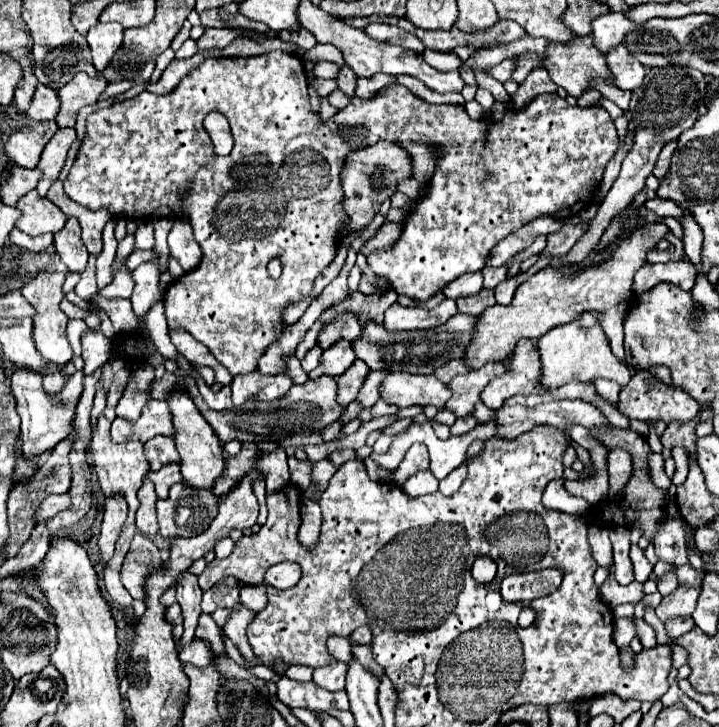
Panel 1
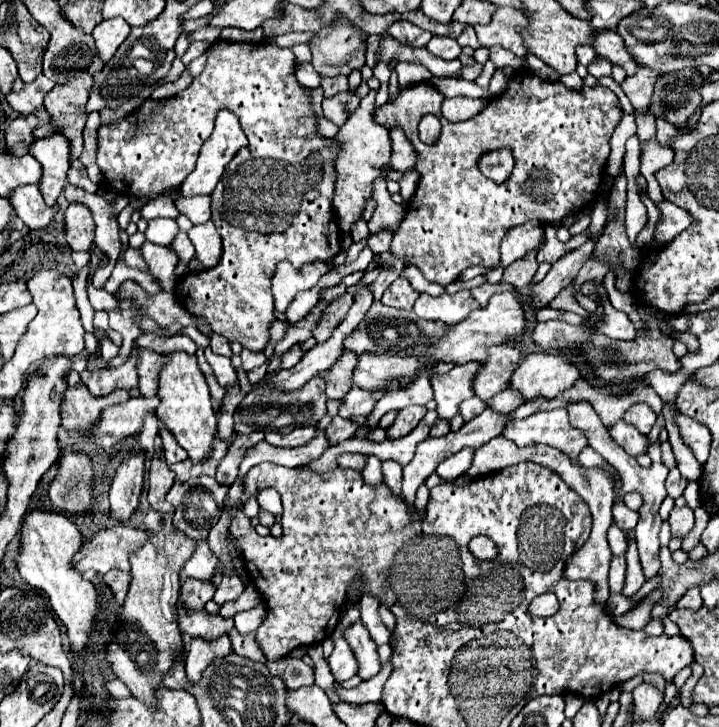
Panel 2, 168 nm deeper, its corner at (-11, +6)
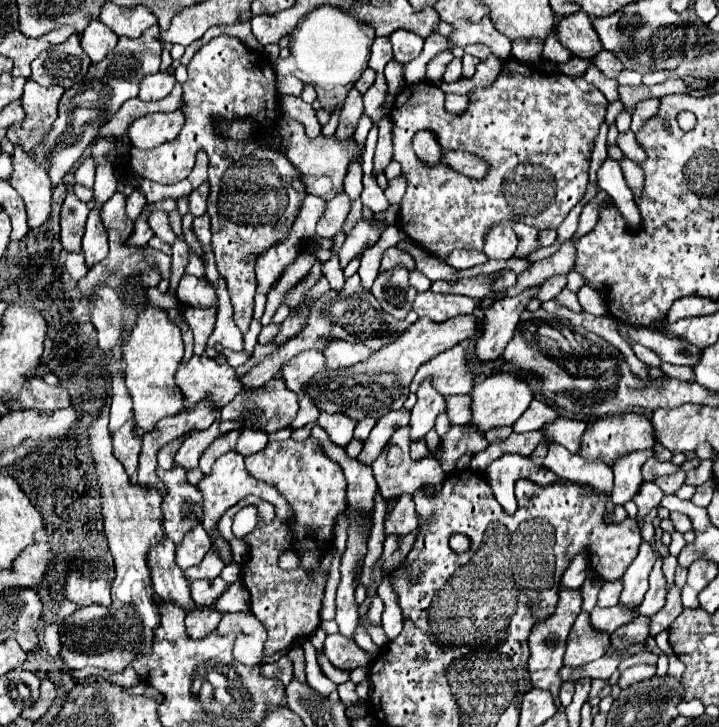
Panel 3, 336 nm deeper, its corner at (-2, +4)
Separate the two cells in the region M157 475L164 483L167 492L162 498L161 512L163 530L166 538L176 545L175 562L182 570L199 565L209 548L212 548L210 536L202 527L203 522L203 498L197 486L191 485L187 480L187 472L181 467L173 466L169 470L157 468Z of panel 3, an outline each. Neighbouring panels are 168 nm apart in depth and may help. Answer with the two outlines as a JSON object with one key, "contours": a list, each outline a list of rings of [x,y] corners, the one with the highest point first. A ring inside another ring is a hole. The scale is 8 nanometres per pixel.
{"contours":[[[[181,467],[156,471],[167,490],[161,502],[163,530],[166,538],[177,546],[196,524],[203,522],[202,494],[189,483],[186,470]]],[[[196,524],[176,546],[175,562],[182,570],[199,565],[209,548],[212,548],[210,536],[202,524]]]]}

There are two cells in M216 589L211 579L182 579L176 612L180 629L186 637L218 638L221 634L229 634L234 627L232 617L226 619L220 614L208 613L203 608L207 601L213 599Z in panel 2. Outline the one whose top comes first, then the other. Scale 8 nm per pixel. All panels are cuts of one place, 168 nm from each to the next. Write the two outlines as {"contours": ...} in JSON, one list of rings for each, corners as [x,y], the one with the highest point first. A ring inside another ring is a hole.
{"contours":[[[[192,577],[184,578],[181,582],[179,598],[185,606],[193,610],[203,609],[207,601],[213,599],[217,586],[209,581],[198,580]]],[[[178,598],[176,601],[177,621],[182,633],[188,637],[218,638],[221,634],[229,634],[234,627],[232,617],[208,613],[206,609],[193,610],[184,605]]]]}

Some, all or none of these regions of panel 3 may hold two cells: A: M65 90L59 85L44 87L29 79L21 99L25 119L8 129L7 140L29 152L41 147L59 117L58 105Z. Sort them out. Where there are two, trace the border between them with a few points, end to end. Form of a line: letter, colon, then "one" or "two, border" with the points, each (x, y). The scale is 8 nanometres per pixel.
A: one

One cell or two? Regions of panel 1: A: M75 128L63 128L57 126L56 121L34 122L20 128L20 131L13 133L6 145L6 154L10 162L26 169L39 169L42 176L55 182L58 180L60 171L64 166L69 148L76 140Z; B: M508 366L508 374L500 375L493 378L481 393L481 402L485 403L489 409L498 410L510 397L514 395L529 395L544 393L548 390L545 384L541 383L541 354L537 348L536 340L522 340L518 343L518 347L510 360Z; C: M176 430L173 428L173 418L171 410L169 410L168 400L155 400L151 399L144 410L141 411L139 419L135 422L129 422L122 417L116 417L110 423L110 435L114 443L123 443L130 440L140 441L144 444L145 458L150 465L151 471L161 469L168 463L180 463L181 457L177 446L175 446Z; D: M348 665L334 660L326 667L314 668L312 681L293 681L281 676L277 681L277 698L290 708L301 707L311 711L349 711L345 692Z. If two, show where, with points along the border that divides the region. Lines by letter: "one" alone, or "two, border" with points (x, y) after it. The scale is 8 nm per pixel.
A: two, border (59, 127), (44, 145), (36, 167)
B: one
C: two, border (174, 437), (166, 434), (155, 434), (144, 444)
D: two, border (312, 680), (330, 691), (344, 690)

